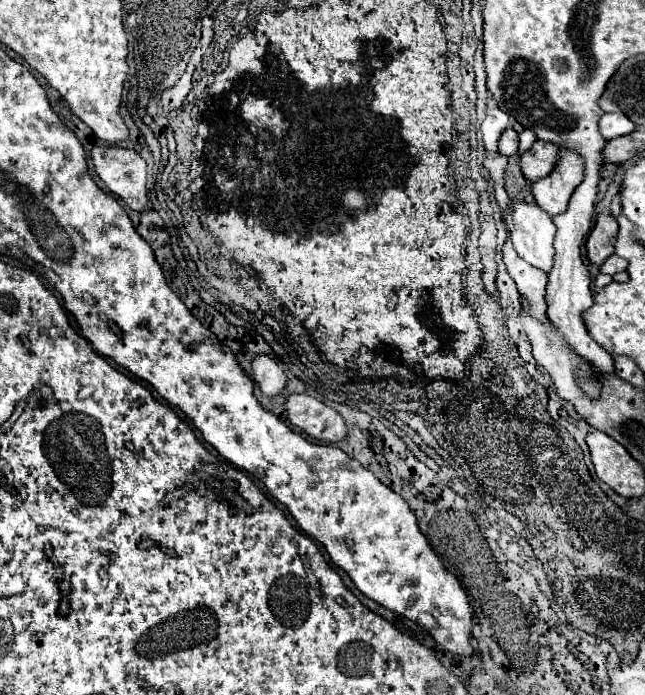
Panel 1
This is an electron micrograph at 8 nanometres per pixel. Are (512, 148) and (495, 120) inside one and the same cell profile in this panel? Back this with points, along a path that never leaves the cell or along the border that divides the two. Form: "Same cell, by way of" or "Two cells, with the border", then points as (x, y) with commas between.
Two cells, with the border (499, 154), (498, 141), (501, 139), (502, 133), (504, 133), (504, 131), (511, 124)

